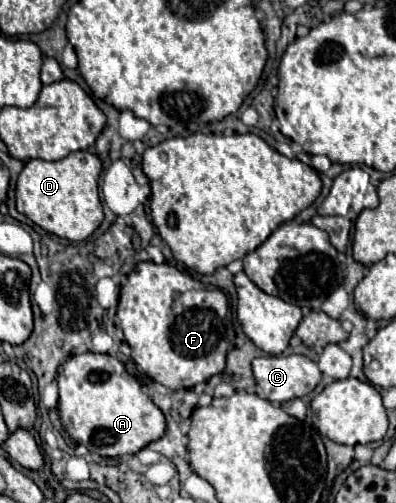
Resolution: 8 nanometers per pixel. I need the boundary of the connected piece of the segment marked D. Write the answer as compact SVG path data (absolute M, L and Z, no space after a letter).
M87 150L71 152L57 162L29 160L17 180L17 210L59 238L67 238L69 242L87 240L103 222L97 190L101 170L101 160Z

